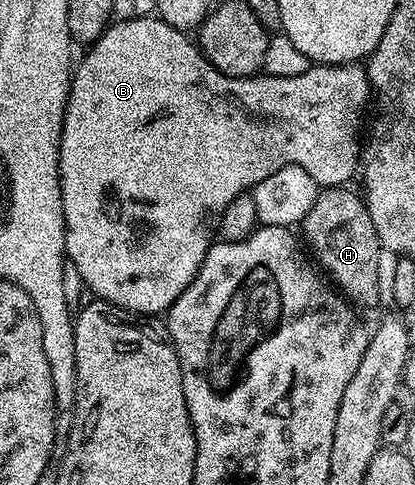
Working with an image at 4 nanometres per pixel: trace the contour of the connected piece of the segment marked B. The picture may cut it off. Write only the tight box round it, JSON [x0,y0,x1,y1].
[60,16,370,316]

